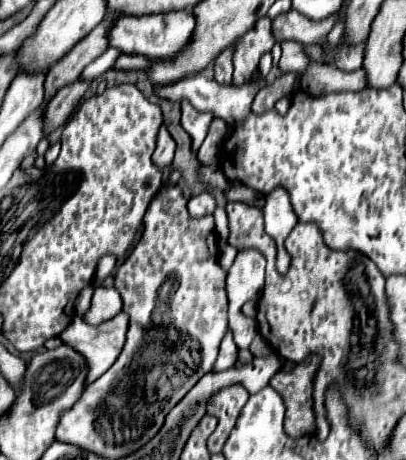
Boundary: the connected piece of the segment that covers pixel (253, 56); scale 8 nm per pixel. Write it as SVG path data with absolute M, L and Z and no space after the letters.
M265 16L257 20L257 24L237 40L237 48L233 54L235 74L233 74L233 86L241 86L249 80L249 76L257 70L259 58L265 52L271 52L275 40L271 34L271 20Z

